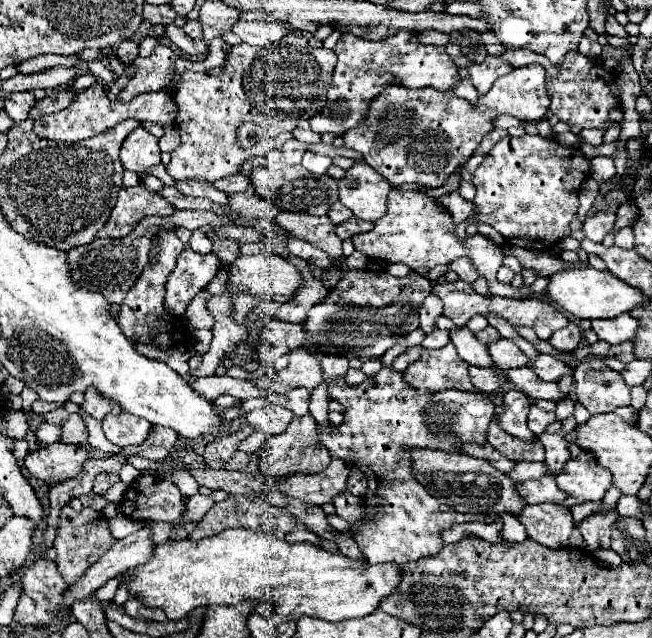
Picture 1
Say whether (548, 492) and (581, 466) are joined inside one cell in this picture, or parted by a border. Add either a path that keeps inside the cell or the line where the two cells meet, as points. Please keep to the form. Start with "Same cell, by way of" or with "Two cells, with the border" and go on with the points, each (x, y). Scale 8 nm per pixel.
Two cells, with the border (555, 476), (555, 482), (558, 486), (558, 489), (561, 489), (565, 493), (565, 499), (561, 500), (560, 503), (557, 504)

